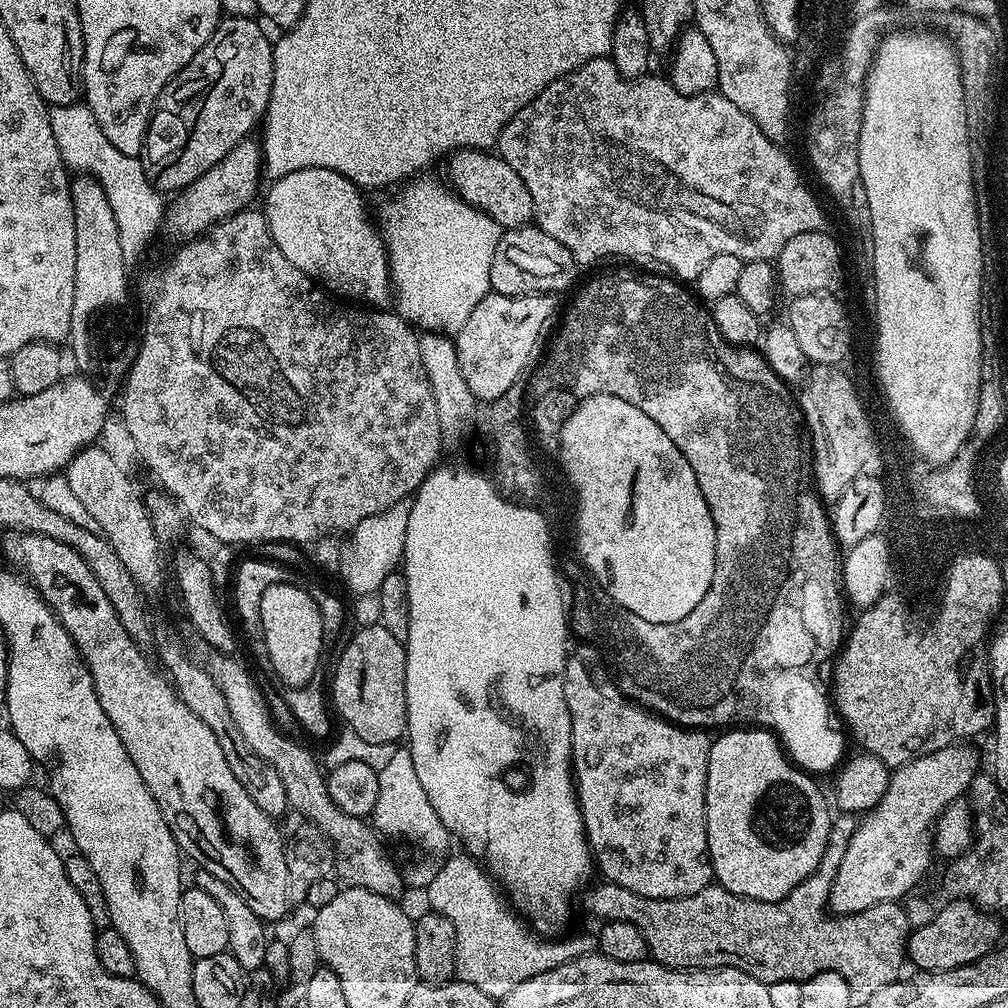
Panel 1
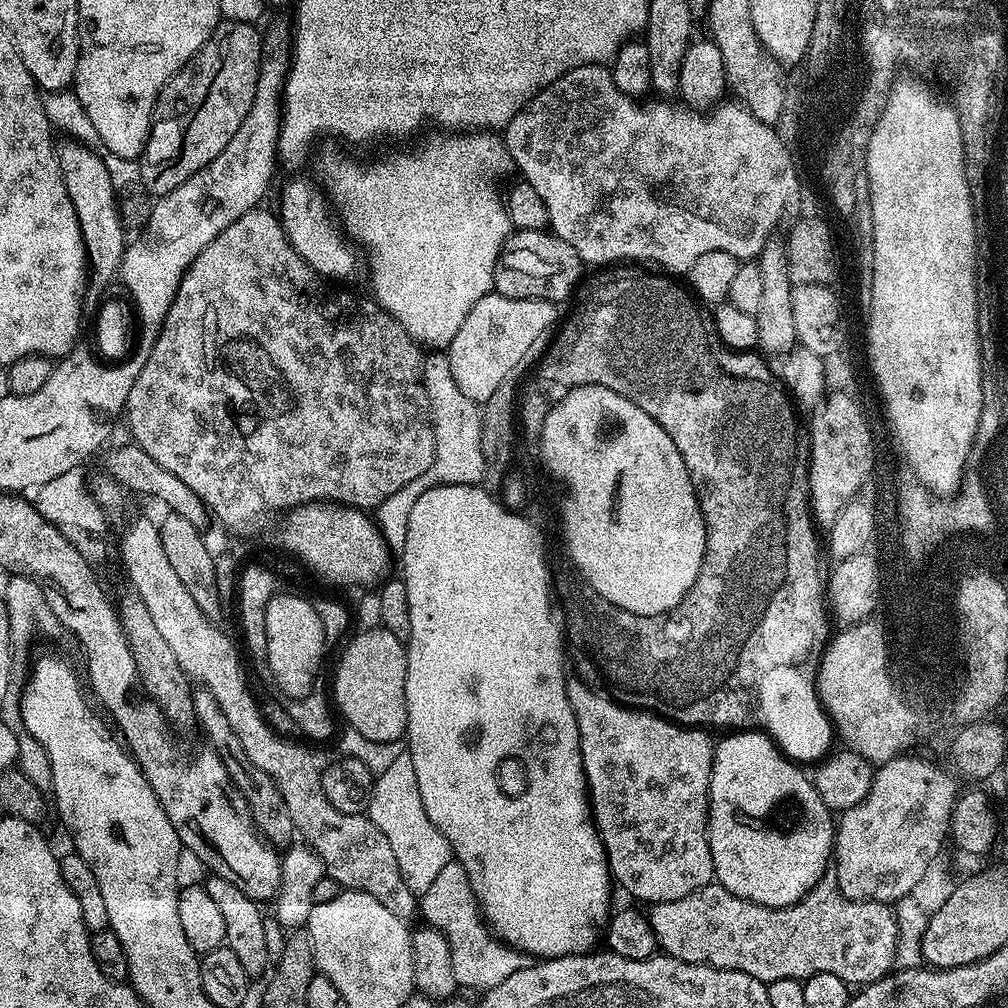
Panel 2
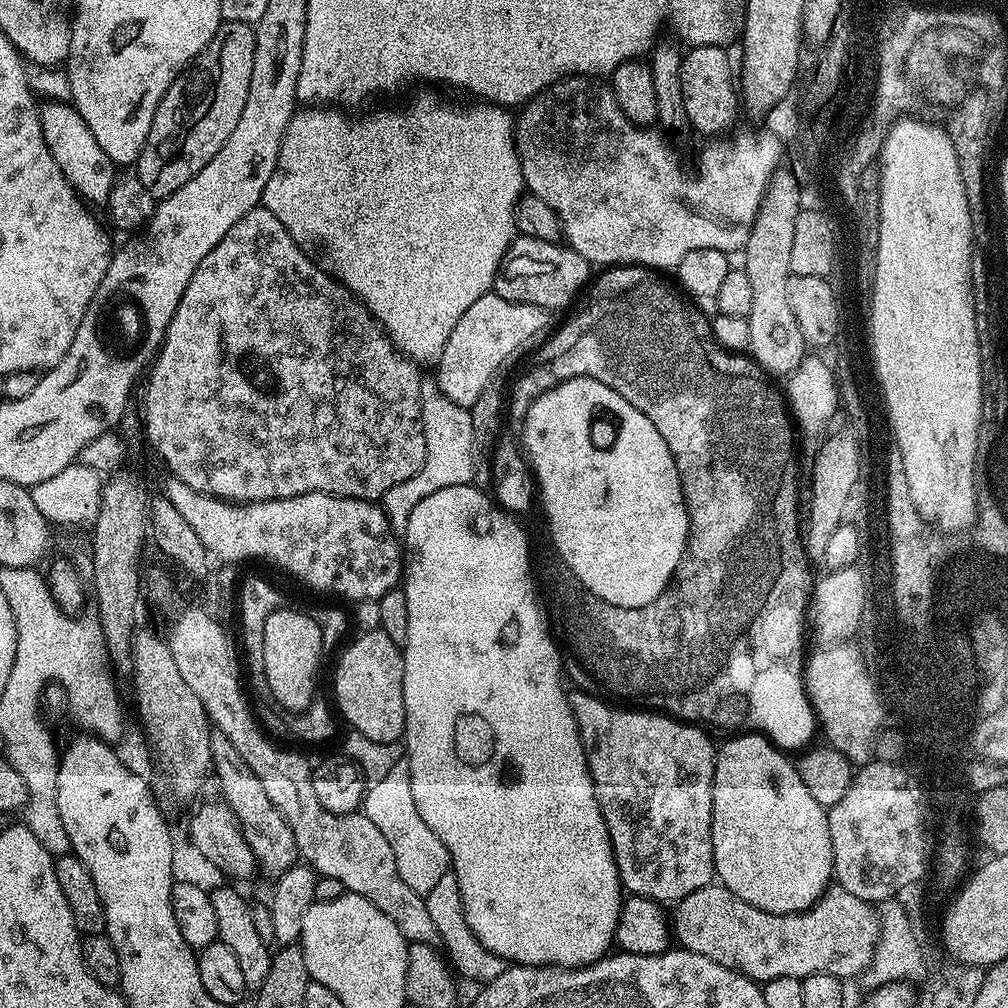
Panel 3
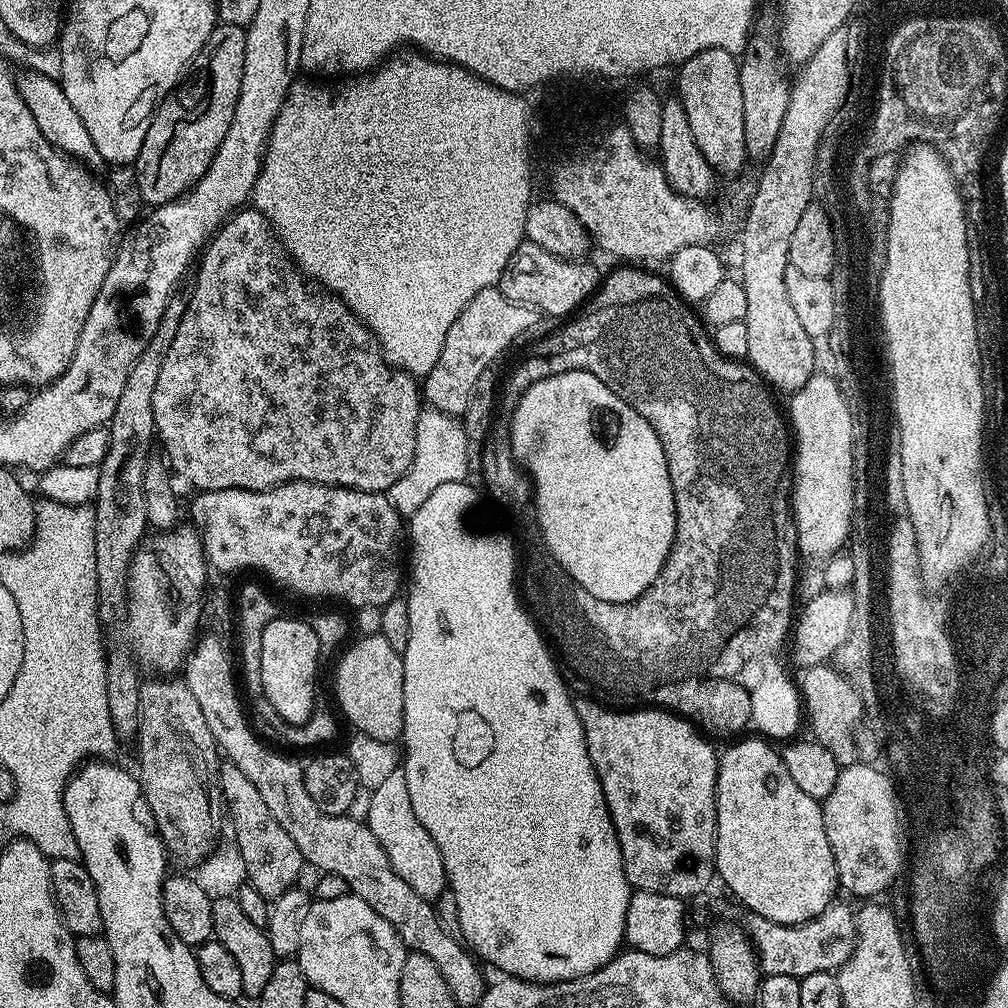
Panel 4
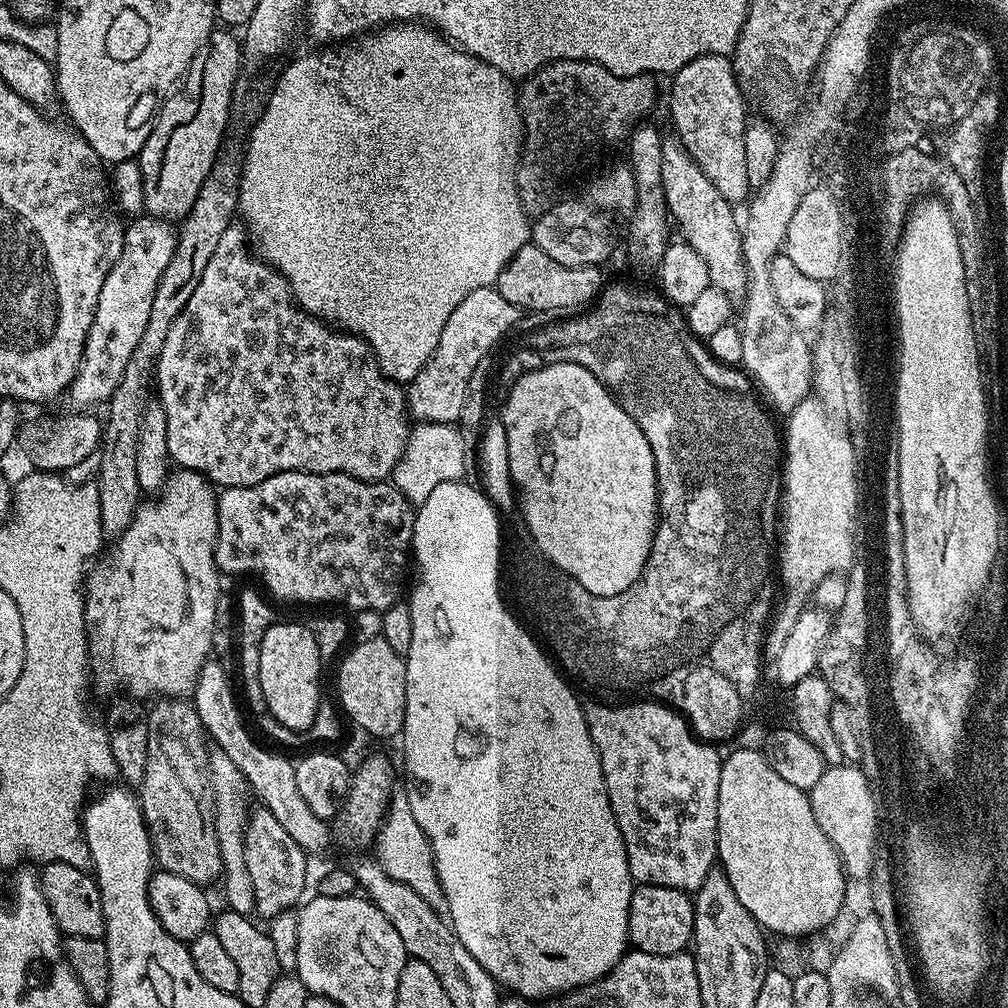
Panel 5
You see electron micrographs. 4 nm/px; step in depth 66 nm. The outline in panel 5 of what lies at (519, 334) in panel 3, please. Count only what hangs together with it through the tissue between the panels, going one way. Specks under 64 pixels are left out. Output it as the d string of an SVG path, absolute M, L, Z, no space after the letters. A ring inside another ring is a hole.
M495 287L479 288L474 290L474 294L466 294L466 298L454 306L454 314L450 314L446 321L434 354L406 385L409 417L422 424L456 424L470 374L478 362L493 351L491 348L515 326L516 316L518 309L506 302Z

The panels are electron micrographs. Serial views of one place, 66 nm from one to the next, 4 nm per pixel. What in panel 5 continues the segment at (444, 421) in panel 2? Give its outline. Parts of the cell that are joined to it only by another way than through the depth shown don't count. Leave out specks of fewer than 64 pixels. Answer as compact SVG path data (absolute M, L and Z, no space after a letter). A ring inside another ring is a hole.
M417 423L408 433L402 458L394 466L391 483L413 506L419 506L430 498L430 494L442 482L463 481L465 451L462 450L462 434L456 424Z

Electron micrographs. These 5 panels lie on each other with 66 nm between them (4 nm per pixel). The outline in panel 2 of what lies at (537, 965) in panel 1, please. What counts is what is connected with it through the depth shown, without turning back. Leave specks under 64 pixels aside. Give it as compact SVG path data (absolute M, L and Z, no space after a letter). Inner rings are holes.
M455 860L447 863L429 889L420 894L418 910L429 927L438 929L447 938L457 987L485 992L524 968L525 955L499 940L488 927L465 868Z

